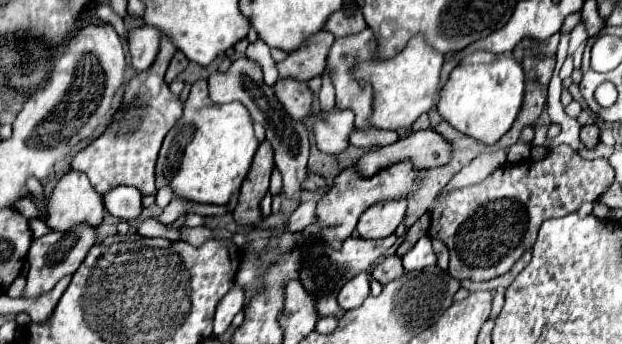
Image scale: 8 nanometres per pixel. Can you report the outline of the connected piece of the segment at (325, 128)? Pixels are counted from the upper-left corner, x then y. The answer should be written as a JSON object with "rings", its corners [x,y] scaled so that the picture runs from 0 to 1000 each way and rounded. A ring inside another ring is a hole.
{"rings":[[[535,317],[506,358],[510,427],[526,451],[545,451],[561,427],[561,392],[568,381],[568,323]]]}

